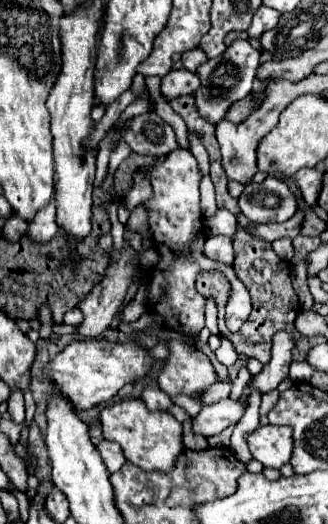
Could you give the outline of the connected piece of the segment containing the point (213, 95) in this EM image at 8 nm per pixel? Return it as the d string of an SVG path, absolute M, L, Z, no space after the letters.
M236 39L220 57L208 59L196 69L196 75L200 77L200 89L194 91L194 105L202 119L206 119L212 125L220 123L226 117L232 103L244 99L252 91L252 81L260 65L258 59L260 59L260 51L256 51L248 41Z

